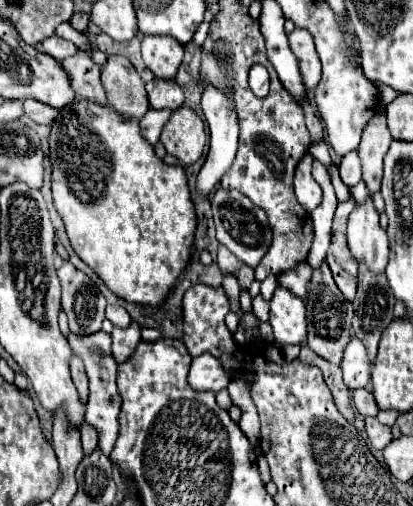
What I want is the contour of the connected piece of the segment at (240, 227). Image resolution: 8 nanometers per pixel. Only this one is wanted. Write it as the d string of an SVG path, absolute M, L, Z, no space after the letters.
M218 188L210 202L212 202L212 216L214 216L214 224L216 224L218 242L224 244L246 266L256 268L256 264L260 264L262 256L268 252L268 246L270 246L270 240L272 240L272 230L268 226L264 210L256 208L238 190L222 190L222 188Z

